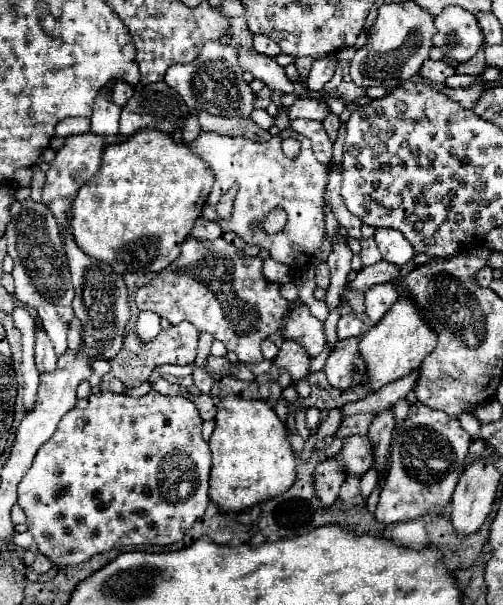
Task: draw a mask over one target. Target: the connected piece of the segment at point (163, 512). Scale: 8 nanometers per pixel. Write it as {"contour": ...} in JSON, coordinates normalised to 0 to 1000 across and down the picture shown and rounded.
{"contour":[[[203,648],[203,651],[179,651],[175,658],[163,658],[151,664],[151,671],[115,698],[115,707],[107,721],[76,744],[64,774],[52,780],[36,803],[36,833],[52,846],[56,860],[56,879],[68,886],[68,896],[76,909],[103,926],[111,939],[127,936],[151,936],[163,929],[175,929],[191,916],[219,912],[239,902],[254,899],[302,899],[302,902],[334,902],[346,896],[358,896],[366,883],[382,873],[382,866],[406,850],[414,836],[414,793],[417,793],[417,740],[402,727],[402,694],[390,678],[390,671],[366,658],[366,655],[326,655],[314,648],[294,648],[282,658],[243,655],[227,648]]]}

